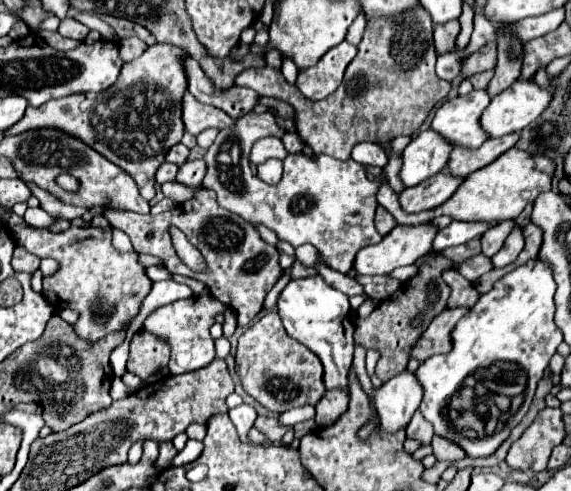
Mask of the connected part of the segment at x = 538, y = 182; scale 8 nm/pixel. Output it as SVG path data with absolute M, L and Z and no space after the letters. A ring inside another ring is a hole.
M517 147L505 151L497 163L489 163L489 167L481 167L481 171L473 171L469 179L461 183L461 187L453 193L451 199L447 199L443 205L437 207L437 211L421 211L421 213L405 213L398 201L398 195L389 191L387 181L381 177L383 185L377 193L377 201L381 207L385 207L401 225L420 225L430 222L439 215L449 215L459 221L507 221L515 219L527 203L533 203L539 193L551 189L551 177L555 171L555 163L549 157L543 155L529 155L527 151L521 151Z

